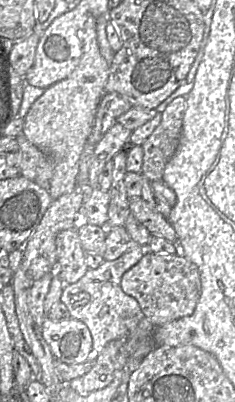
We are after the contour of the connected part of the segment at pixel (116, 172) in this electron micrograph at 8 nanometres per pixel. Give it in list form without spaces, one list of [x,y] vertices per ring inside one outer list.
[[[121,150],[112,158],[112,182],[108,190],[109,206],[108,220],[106,228],[125,226],[125,222],[130,214],[129,202],[124,183],[126,170],[126,153],[127,150]]]

